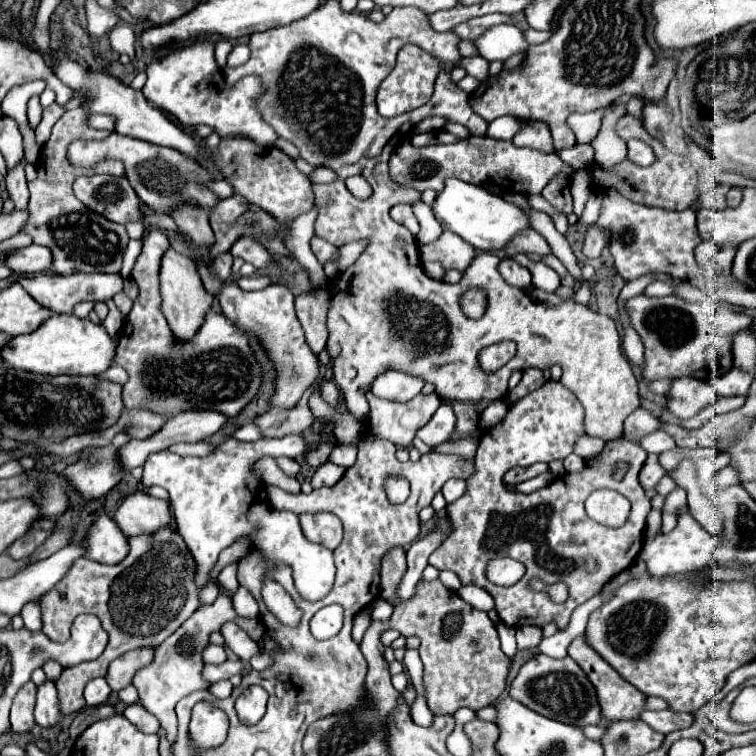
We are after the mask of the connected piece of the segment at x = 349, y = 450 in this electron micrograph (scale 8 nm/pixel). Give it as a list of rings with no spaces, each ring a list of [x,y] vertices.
[[[337,445],[331,453],[331,461],[339,467],[351,467],[357,459],[357,447],[355,445]]]

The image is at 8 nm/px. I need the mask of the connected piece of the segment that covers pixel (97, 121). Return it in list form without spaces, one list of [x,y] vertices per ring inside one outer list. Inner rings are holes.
[[[91,115],[89,125],[95,127],[95,129],[113,131],[113,129],[115,129],[115,117],[111,117],[111,115]]]

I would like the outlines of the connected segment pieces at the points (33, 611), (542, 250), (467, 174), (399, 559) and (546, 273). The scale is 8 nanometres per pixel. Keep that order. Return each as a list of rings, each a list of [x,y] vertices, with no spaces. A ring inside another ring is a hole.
[[[35,603],[25,605],[23,611],[21,611],[21,617],[23,617],[27,629],[31,629],[31,631],[41,631],[41,627],[43,627],[43,621],[41,621],[41,609],[39,609]]]
[[[529,229],[529,233],[525,233],[525,237],[521,237],[521,241],[517,241],[517,249],[525,249],[529,253],[537,253],[539,257],[551,255],[551,247],[545,241],[545,237],[541,237],[533,229]]]
[[[467,137],[451,145],[429,145],[415,149],[411,143],[401,143],[389,161],[391,177],[405,185],[411,183],[415,189],[435,189],[445,187],[445,179],[455,177],[467,183],[484,182],[497,185],[505,193],[541,193],[543,187],[557,175],[571,175],[573,169],[565,165],[557,153],[543,153],[531,147],[515,147],[511,141],[497,141],[491,137]]]
[[[391,549],[381,561],[383,599],[387,599],[393,607],[403,603],[403,599],[395,599],[395,593],[397,593],[397,585],[403,577],[405,569],[407,569],[407,563],[405,563],[405,551],[403,549]]]
[[[517,253],[513,259],[515,259],[515,261],[519,261],[523,267],[527,267],[527,269],[529,269],[529,273],[531,273],[531,277],[533,277],[533,285],[535,285],[535,287],[539,287],[539,289],[543,289],[543,291],[553,293],[553,291],[561,285],[559,275],[557,275],[551,267],[547,267],[543,261],[531,261],[531,259],[527,259],[527,257],[525,257],[524,253]]]

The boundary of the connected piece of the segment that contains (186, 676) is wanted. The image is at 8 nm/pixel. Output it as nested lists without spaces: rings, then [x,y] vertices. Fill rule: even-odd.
[[[219,593],[219,597],[211,603],[211,605],[203,605],[199,607],[183,625],[181,629],[177,629],[177,633],[173,633],[169,639],[165,639],[157,649],[155,649],[155,659],[151,665],[139,669],[133,677],[133,685],[139,691],[139,703],[153,713],[159,723],[161,729],[165,729],[167,739],[173,743],[177,739],[177,715],[175,715],[175,705],[191,695],[193,691],[199,689],[209,689],[211,683],[205,681],[201,677],[203,671],[203,651],[209,647],[209,635],[215,631],[221,631],[223,623],[235,621],[241,629],[245,629],[248,635],[255,641],[259,641],[265,633],[265,625],[261,623],[261,619],[243,619],[235,613],[231,597],[227,593]]]

